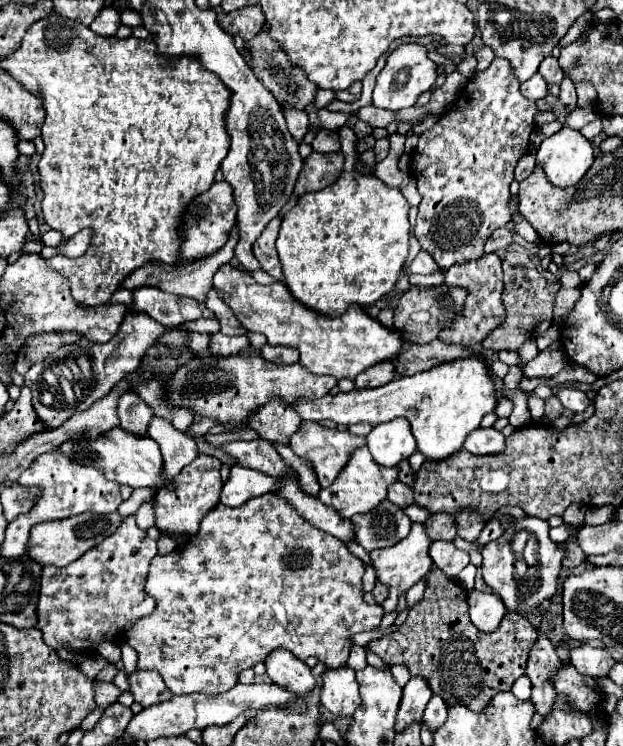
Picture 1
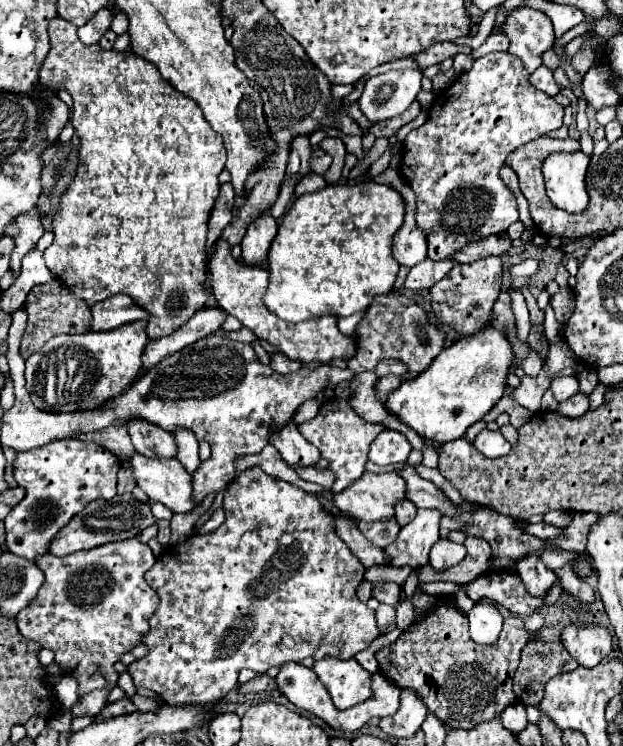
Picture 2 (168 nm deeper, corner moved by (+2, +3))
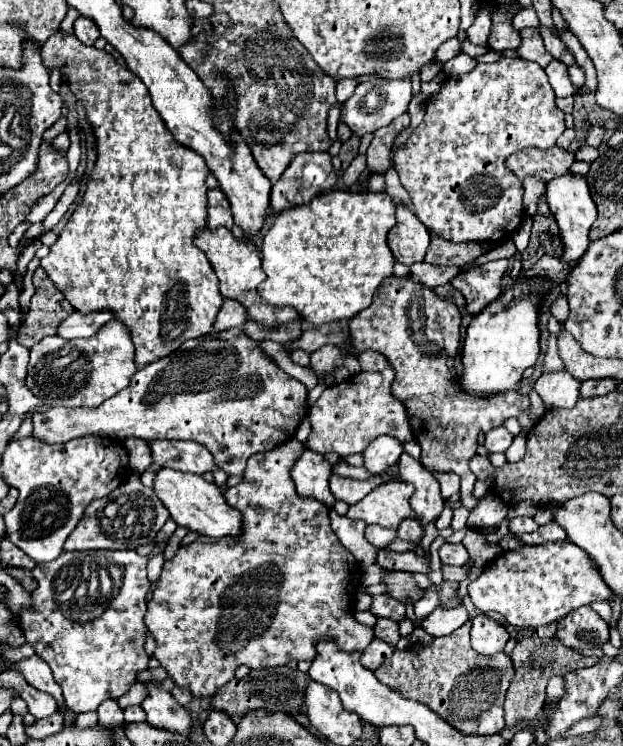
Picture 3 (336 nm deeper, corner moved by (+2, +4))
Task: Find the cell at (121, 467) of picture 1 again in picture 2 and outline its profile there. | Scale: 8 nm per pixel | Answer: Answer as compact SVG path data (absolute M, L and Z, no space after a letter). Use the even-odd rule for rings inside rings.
M135 452L129 458L119 458L121 462L127 462L133 478L137 482L137 486L155 502L165 504L167 508L171 508L173 512L189 512L195 508L193 498L191 498L191 474L185 472L185 468L173 458L173 460L153 460L147 456L141 456L139 452Z

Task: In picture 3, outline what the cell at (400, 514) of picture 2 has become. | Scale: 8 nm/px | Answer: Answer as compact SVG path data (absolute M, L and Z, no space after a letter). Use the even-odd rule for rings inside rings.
M405 519L401 523L401 527L397 529L397 537L401 537L403 541L411 541L411 543L419 543L419 539L423 537L423 527L417 519Z

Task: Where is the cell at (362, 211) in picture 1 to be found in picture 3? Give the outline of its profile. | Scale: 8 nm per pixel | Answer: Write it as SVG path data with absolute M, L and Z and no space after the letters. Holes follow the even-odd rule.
M327 191L327 193L317 195L309 205L301 205L301 207L293 207L289 211L283 211L281 215L275 217L275 223L267 231L267 235L263 239L263 245L261 245L263 271L267 273L267 279L259 287L259 295L267 303L283 305L283 307L285 305L293 307L301 315L301 321L311 323L311 327L319 327L323 323L331 323L331 321L341 321L341 319L355 317L359 311L363 311L365 307L371 305L371 297L377 291L377 287L381 285L381 281L387 279L389 275L393 275L395 257L393 257L393 253L391 253L389 245L387 245L387 231L393 227L393 223L395 223L395 207L393 207L393 201L389 199L387 193L367 193L367 195L363 195L363 193L349 193L349 191Z

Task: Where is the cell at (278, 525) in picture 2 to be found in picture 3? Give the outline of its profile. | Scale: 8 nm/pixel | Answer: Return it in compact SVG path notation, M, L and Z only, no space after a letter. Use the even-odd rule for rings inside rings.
M289 439L287 443L283 443L281 447L275 447L273 451L265 451L265 453L257 453L251 455L247 461L247 469L243 475L243 481L237 487L229 487L225 491L225 499L231 507L239 509L243 513L243 529L239 537L221 537L221 539L209 539L209 537L197 537L191 545L187 547L179 547L179 551L175 553L175 557L171 561L167 561L163 565L163 573L161 579L157 583L157 589L153 591L153 599L147 605L147 613L145 613L145 625L149 629L149 633L155 637L157 641L157 649L153 653L153 657L161 663L161 667L167 669L169 677L179 685L179 687L187 687L193 691L195 697L199 699L207 699L211 697L221 685L225 685L227 681L233 679L235 669L239 665L247 665L251 669L263 669L263 667L275 667L275 665L287 665L289 661L303 661L309 659L313 661L317 651L315 645L323 639L333 639L337 643L337 647L345 649L345 651L357 651L357 649L365 649L371 641L373 641L373 629L365 627L361 623L355 621L353 617L353 599L357 593L357 587L361 585L361 571L359 565L355 561L355 557L351 555L351 551L343 551L331 525L329 525L329 511L315 499L301 499L295 491L295 483L291 479L291 467L295 463L297 457L301 457L301 451L305 449L305 445L299 439Z

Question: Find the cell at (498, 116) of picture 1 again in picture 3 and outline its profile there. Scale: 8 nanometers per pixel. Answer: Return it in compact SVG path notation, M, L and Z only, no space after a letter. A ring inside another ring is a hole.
M501 57L499 61L495 63L479 63L471 73L465 73L465 75L459 75L459 77L447 77L445 83L441 85L441 91L437 95L433 95L429 101L427 101L427 109L425 109L425 117L421 121L421 125L409 135L409 139L405 141L403 147L395 149L393 151L393 163L395 163L395 169L397 169L397 175L401 179L401 185L407 189L413 205L415 205L415 215L417 219L435 235L447 239L447 241L453 241L453 243L461 243L461 241L501 241L505 239L507 235L511 235L519 223L523 221L523 185L521 185L521 179L517 175L513 175L513 171L507 169L505 165L505 159L521 149L527 149L527 147L537 147L537 149L549 149L555 145L557 137L565 131L565 123L563 123L563 111L557 109L555 105L555 95L553 95L553 89L549 87L549 79L545 75L545 71L533 63L533 61L527 61L527 59L509 59L509 57Z

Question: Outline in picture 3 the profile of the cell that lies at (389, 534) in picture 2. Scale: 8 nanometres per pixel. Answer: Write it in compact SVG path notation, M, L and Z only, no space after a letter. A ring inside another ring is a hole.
M367 525L367 529L365 529L365 539L379 549L387 547L395 537L397 537L397 531L393 531L393 529L385 529L385 527L377 527L377 525Z

